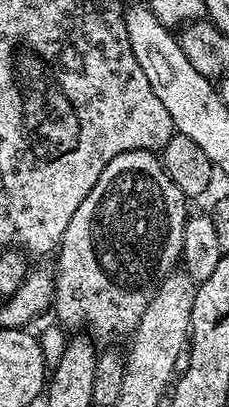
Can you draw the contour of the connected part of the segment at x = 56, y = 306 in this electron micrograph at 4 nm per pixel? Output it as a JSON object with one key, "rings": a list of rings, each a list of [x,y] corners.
{"rings":[[[132,150],[131,152],[123,152],[119,156],[115,156],[115,160],[111,160],[111,164],[107,164],[107,168],[103,168],[103,172],[99,176],[95,188],[91,188],[87,200],[83,200],[83,204],[79,204],[79,208],[75,208],[75,216],[71,216],[71,224],[67,224],[67,232],[63,232],[61,237],[61,245],[55,254],[57,270],[55,269],[53,305],[51,307],[52,313],[57,313],[58,319],[56,318],[56,321],[70,331],[73,329],[73,332],[80,331],[77,329],[80,328],[82,322],[90,330],[86,331],[97,340],[100,340],[100,338],[128,339],[133,331],[136,330],[139,320],[143,320],[143,314],[147,312],[147,306],[151,304],[151,300],[157,291],[158,280],[164,278],[166,274],[172,274],[175,267],[181,262],[183,228],[187,217],[185,205],[187,205],[185,194],[179,192],[179,188],[175,188],[171,176],[167,176],[167,172],[161,167],[160,161],[155,160],[154,155],[150,151]]]}

